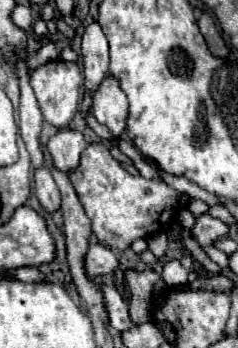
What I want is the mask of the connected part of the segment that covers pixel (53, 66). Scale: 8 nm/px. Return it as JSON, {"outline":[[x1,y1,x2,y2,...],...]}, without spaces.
{"outline":[[52,61,30,75,32,89,40,103,44,119,62,129,78,113,84,75,76,63]]}

